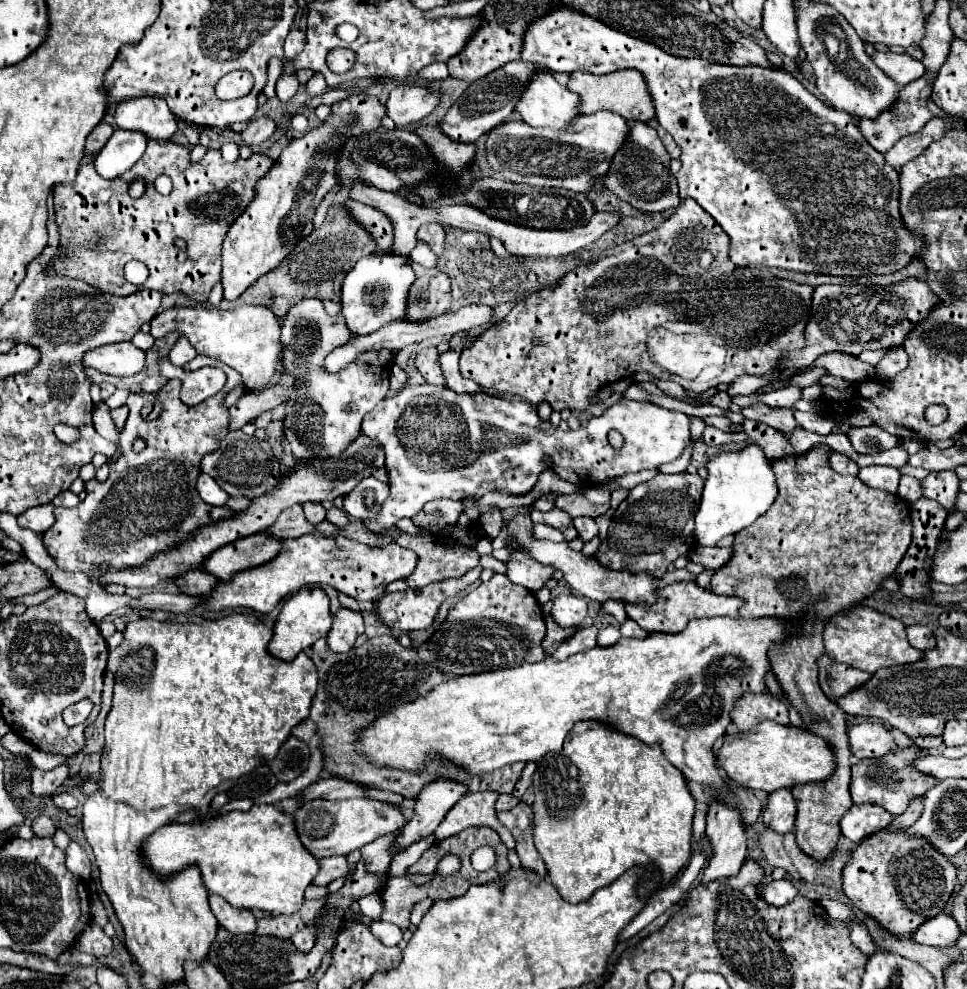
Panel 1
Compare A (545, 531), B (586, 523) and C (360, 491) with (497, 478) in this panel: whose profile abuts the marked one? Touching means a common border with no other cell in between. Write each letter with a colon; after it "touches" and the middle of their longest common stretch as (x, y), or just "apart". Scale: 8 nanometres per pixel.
A: apart
B: apart
C: touches (382, 505)

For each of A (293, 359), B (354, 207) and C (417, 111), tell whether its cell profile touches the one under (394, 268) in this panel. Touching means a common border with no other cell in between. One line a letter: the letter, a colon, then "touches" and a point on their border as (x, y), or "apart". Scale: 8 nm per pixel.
A: touches (346, 322)
B: touches (383, 253)
C: apart

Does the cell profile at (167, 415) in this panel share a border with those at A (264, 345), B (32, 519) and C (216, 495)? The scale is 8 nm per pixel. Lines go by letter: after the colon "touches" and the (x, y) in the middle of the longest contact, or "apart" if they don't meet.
A: touches (225, 364)
B: touches (52, 522)
C: touches (202, 498)

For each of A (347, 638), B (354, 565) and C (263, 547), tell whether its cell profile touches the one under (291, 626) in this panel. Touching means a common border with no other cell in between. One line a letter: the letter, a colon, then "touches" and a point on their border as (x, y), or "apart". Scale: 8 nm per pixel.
A: touches (331, 626)
B: touches (304, 586)
C: apart

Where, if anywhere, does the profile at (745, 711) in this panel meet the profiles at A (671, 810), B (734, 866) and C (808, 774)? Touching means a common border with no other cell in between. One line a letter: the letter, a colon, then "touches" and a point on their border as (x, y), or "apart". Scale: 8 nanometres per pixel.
A: apart
B: apart
C: touches (766, 720)

